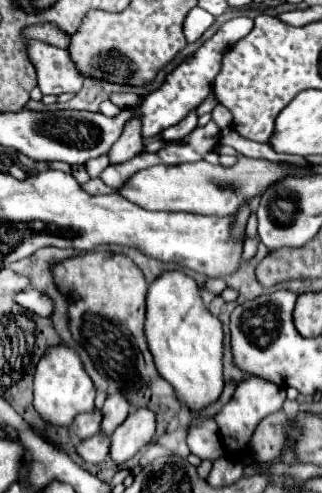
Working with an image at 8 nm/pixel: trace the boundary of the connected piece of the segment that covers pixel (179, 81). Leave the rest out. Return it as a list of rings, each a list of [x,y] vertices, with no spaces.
[[[237,17],[237,19],[229,19],[227,23],[223,23],[217,33],[207,39],[205,43],[201,43],[201,47],[189,55],[183,63],[177,65],[175,71],[171,71],[169,75],[165,75],[161,87],[153,93],[149,93],[143,101],[141,107],[141,119],[143,119],[143,137],[151,137],[151,135],[159,135],[163,129],[175,125],[177,121],[181,121],[191,109],[197,109],[199,103],[209,95],[213,81],[217,77],[217,73],[221,71],[221,61],[223,61],[223,53],[233,47],[241,37],[245,37],[249,31],[253,29],[253,19],[249,17]]]

